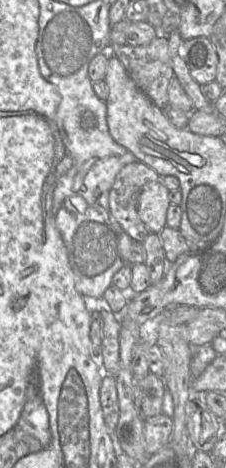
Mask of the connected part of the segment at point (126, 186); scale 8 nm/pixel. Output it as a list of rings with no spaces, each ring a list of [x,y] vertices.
[[[143,162],[125,165],[116,175],[109,192],[109,208],[122,229],[137,242],[143,242],[149,231],[138,215],[138,196],[142,187],[160,176]]]

